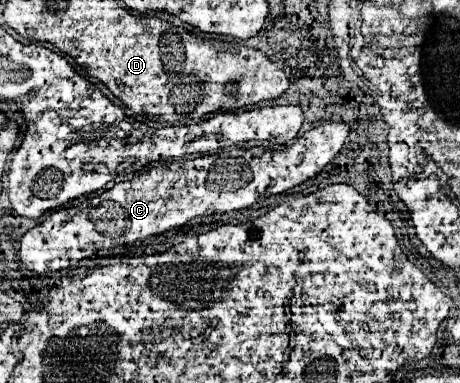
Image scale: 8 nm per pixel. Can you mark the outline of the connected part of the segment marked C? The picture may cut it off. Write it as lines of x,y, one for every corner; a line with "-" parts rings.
326,122
322,126
308,130
304,136
298,138
298,142
294,142
292,146
288,146
284,150
270,150
270,148
262,148
262,146
254,146
254,148
236,148
234,146
226,152
212,154
212,156
200,156
200,158
186,160
186,162
172,160
172,162
158,164
158,166
150,168
148,172
132,178
132,184
128,184
128,182
114,184
112,188
100,192
98,196
90,198
84,204
52,212
44,222
40,222
38,226
34,226
32,230
28,230
22,236
20,252
18,252
20,260
32,272
48,274
48,272
76,266
82,258
92,258
98,250
132,244
136,240
148,238
150,234
162,234
166,230
180,228
182,224
186,224
188,220
192,220
196,216
204,216
204,214
212,216
218,212
224,214
224,212
248,208
262,196
282,194
282,192
306,182
308,178
314,178
340,152
342,144
348,138
348,132
350,132
350,124
346,124
346,122

